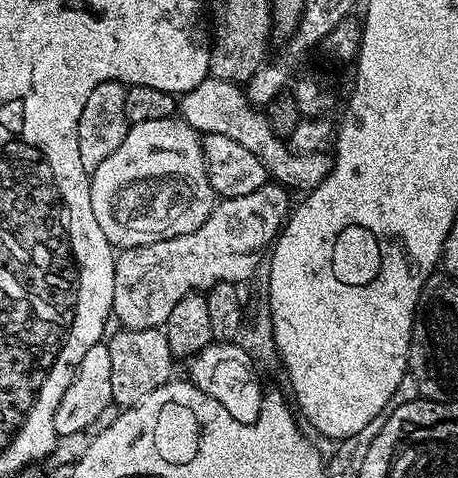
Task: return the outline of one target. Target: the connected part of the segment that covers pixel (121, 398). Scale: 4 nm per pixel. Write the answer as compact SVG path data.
M162 329L118 331L111 339L106 339L109 348L109 365L113 368L111 376L111 400L116 407L134 406L136 402L153 392L158 386L164 386L172 381L171 362L173 355L169 348L169 340Z

